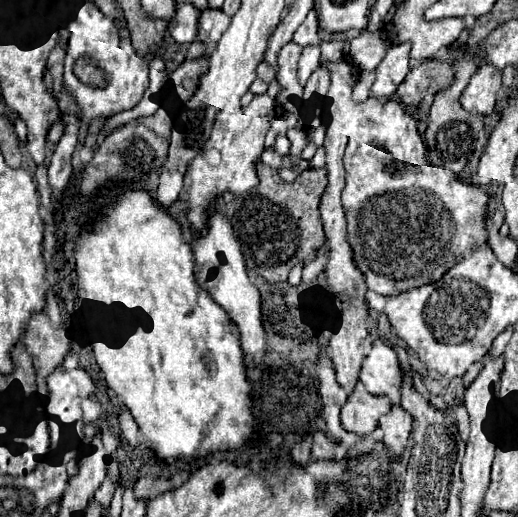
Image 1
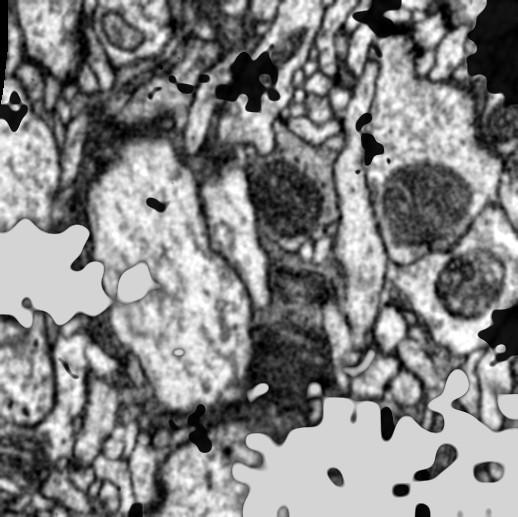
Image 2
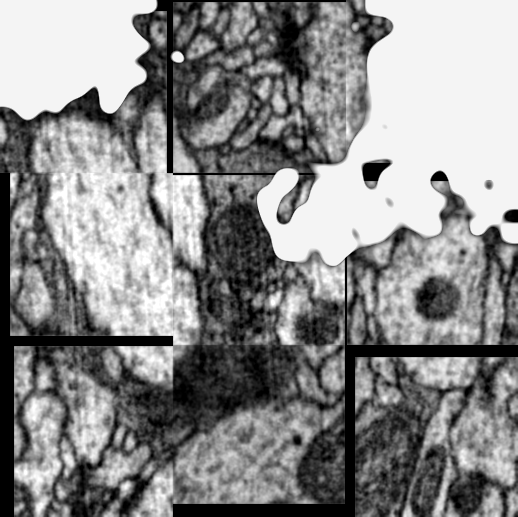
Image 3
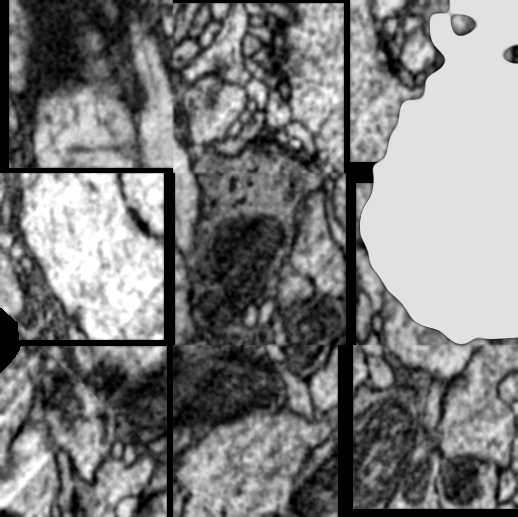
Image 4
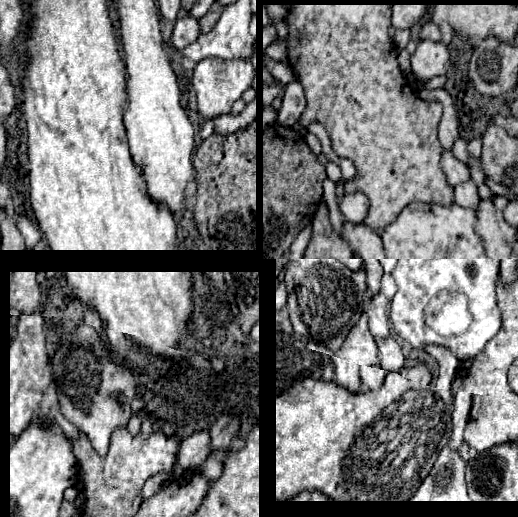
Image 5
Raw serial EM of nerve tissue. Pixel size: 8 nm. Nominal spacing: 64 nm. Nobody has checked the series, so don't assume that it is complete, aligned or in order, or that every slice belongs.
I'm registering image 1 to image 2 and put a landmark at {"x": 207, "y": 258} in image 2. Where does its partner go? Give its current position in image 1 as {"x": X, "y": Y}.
{"x": 188, "y": 298}

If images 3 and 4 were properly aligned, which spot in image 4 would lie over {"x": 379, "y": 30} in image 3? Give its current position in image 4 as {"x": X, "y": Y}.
{"x": 393, "y": 34}

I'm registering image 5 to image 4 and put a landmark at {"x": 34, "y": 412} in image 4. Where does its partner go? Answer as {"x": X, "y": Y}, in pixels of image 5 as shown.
{"x": 53, "y": 392}

